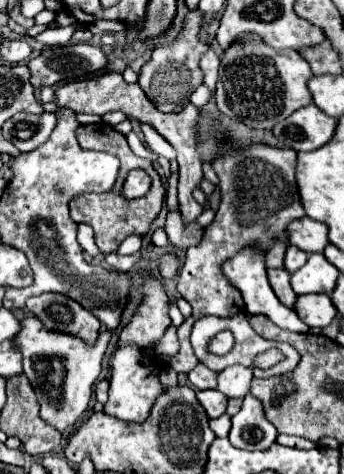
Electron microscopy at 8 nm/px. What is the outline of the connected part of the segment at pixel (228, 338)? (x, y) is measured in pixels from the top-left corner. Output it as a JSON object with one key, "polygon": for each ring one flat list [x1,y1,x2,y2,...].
{"polygon":[[223,330,210,341,210,351,212,351,212,353,228,353,228,349,232,349,232,345,234,345,232,332]]}

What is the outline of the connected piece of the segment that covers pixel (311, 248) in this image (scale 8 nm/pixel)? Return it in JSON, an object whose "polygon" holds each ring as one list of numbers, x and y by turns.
{"polygon":[[302,217,288,223,286,231,288,243,296,245,306,253,322,253,324,247,328,245,328,227,310,217]]}

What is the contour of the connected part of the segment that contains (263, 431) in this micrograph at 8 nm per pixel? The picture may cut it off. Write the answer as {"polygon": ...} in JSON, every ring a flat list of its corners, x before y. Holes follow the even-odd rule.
{"polygon":[[246,395,242,409,232,417,230,427,230,443,238,449,248,451,264,451,268,449,278,437,276,427,266,419,262,403,254,395],[236,421,240,421,240,429,236,427]]}

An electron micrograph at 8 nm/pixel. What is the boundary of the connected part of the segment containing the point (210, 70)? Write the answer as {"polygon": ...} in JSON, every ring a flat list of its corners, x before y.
{"polygon":[[210,47,200,59,200,69,204,73,204,85,210,89,210,93,214,93,214,85,218,79,218,65,220,65,220,59,214,53,214,49]]}

